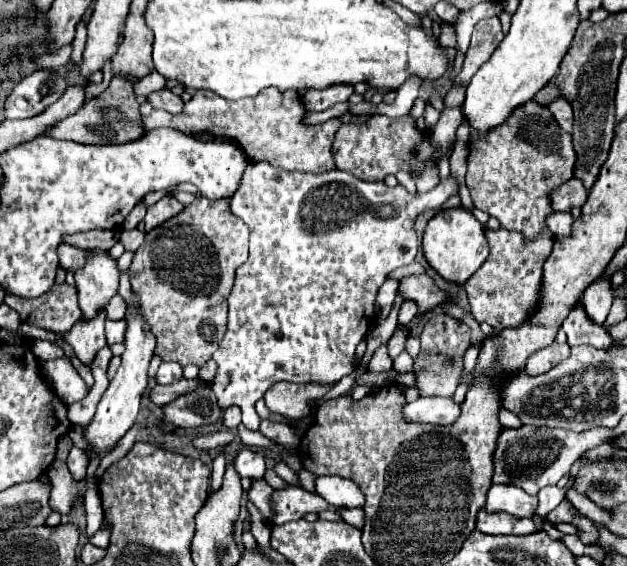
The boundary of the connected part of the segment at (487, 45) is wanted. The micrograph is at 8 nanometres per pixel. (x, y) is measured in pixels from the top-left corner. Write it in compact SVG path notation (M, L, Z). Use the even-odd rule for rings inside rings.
M498 18L480 20L474 26L472 42L470 42L470 48L466 52L464 66L458 72L458 76L454 78L454 84L456 86L468 86L472 76L476 74L476 70L492 56L492 52L502 42L502 38L504 38L504 32L502 32L502 26L500 26Z

